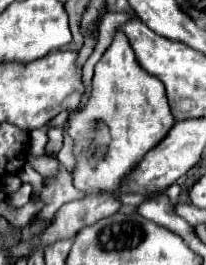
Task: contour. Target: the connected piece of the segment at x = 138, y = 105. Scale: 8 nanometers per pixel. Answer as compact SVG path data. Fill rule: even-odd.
M117 31L111 45L95 65L93 91L87 105L79 113L69 115L69 135L75 139L75 157L79 163L73 175L73 185L85 193L117 189L121 177L125 177L137 163L137 159L141 159L169 133L173 123L175 119L169 111L163 83L151 77L147 71L143 71L129 39L123 31ZM93 121L103 121L109 127L111 135L105 159L95 169L89 165L87 149L87 139L91 139Z

